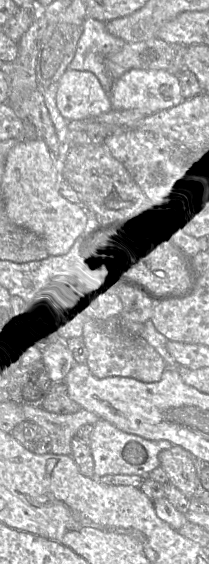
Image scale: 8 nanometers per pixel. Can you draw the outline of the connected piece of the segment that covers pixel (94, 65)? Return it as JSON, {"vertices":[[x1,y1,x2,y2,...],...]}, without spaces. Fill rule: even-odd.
{"vertices":[[86,17,76,53,68,69,93,73,105,92,110,95,115,80,107,71,105,60,109,55,119,52,126,42,111,35,105,23]]}

